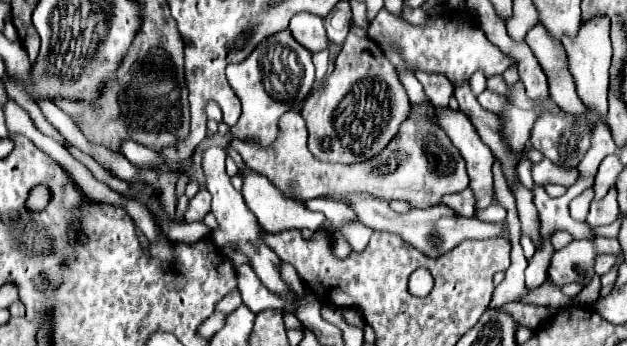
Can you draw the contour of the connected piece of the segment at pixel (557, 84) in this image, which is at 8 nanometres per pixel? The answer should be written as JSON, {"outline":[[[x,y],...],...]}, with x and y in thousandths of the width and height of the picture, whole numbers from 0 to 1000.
{"outline":[[[861,66],[839,95],[836,118],[845,130],[874,223],[877,286],[906,327],[931,332],[935,309],[919,275],[919,240],[912,228],[912,211],[906,205],[906,165],[896,118],[880,107]]]}

